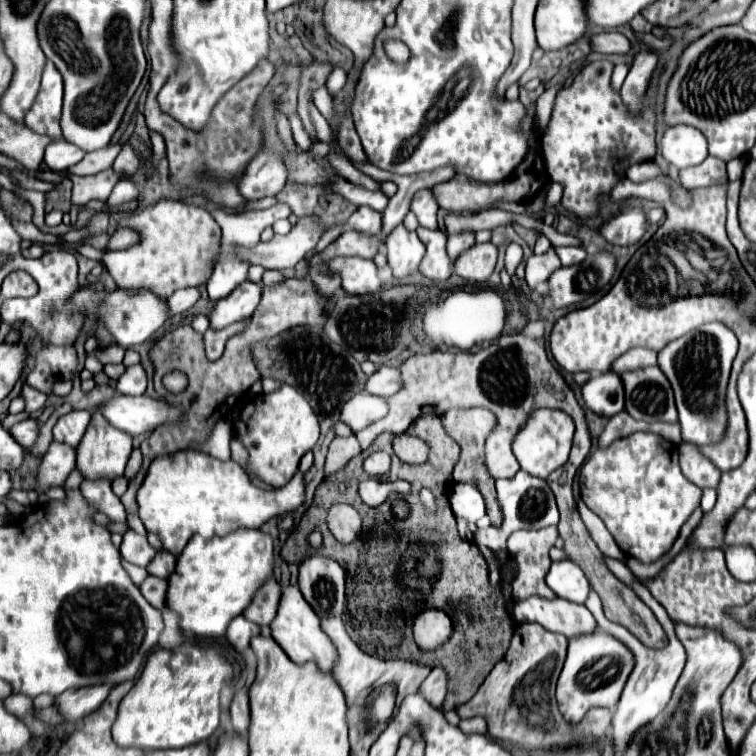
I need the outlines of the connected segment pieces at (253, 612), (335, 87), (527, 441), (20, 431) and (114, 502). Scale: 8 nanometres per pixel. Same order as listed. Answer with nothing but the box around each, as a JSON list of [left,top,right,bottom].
[[244,578,282,626],[326,66,346,94],[512,408,574,478],[10,418,40,452],[80,480,126,524]]

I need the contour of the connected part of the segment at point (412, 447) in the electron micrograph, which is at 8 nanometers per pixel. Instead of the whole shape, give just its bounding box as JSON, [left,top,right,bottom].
[394,434,426,464]

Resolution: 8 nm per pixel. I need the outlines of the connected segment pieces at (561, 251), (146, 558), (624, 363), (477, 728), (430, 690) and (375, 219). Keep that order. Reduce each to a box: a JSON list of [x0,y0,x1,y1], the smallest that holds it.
[[556,246,586,266],[120,530,156,566],[614,348,658,374],[458,716,486,734],[422,668,448,708],[346,208,382,236]]

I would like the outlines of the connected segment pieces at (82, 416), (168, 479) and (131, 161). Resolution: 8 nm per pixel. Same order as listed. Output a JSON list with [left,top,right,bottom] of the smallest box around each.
[[54,410,92,448],[136,450,306,556],[112,144,140,174]]

